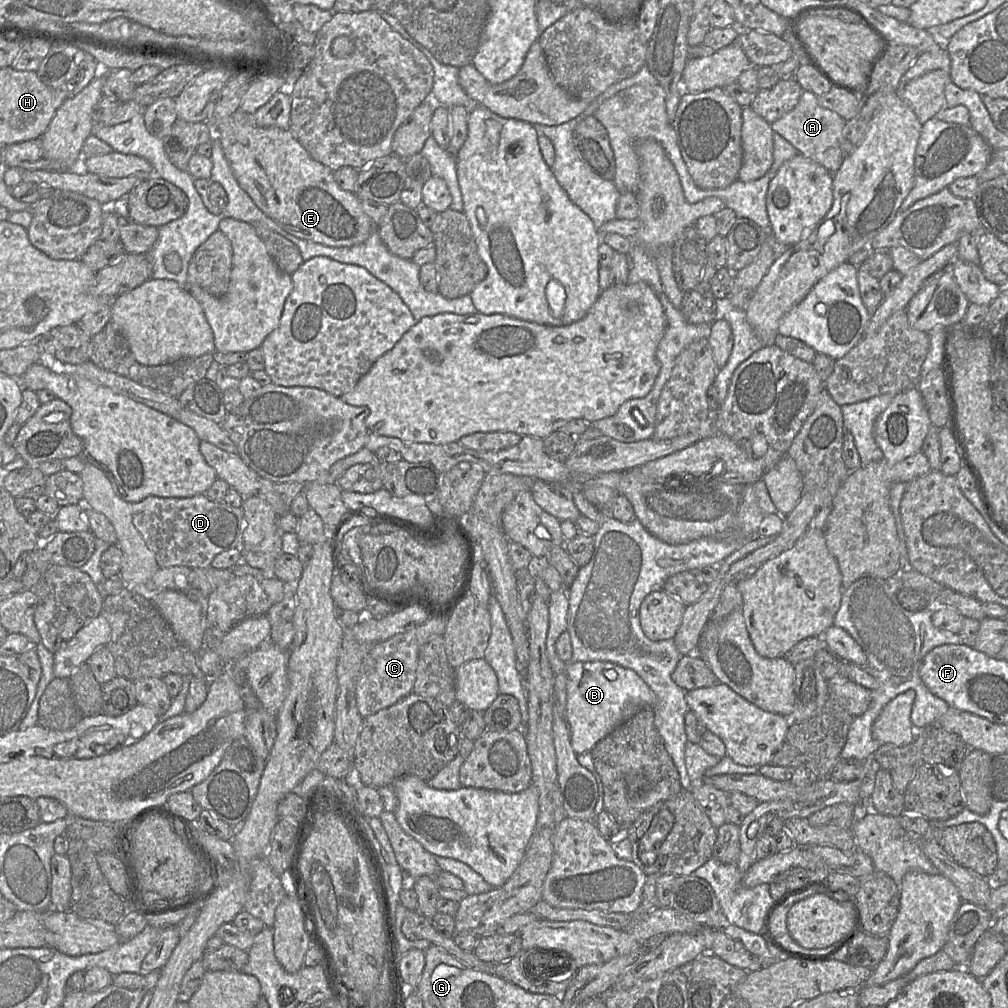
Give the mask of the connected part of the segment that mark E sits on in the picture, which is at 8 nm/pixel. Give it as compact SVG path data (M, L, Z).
M240 111L216 127L224 155L239 186L255 205L271 220L291 235L329 247L349 247L365 242L375 230L375 224L361 208L354 192L342 190L328 167L312 159L290 130L253 125L249 114Z

